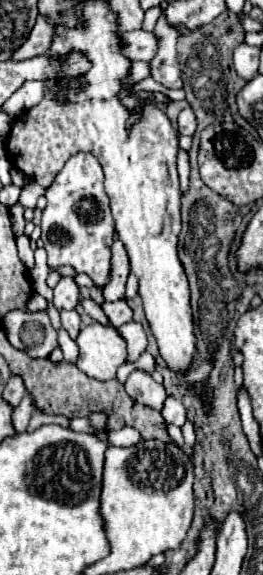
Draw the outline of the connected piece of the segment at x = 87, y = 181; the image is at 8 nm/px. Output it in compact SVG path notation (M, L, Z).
M86 152L74 154L46 190L48 206L42 212L42 242L46 242L48 266L72 266L92 278L96 288L104 288L110 278L110 258L114 244L114 220L104 192L100 162Z

